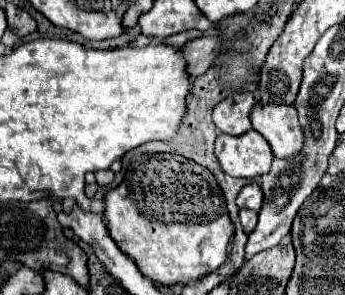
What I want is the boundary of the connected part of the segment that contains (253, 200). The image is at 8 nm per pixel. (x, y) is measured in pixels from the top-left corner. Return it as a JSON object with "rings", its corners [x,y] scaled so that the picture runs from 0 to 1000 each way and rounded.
{"rings":[[[745,617],[716,624],[699,637],[693,664],[687,664],[687,698],[693,705],[728,705],[728,712],[751,712],[762,692],[762,658]]]}

